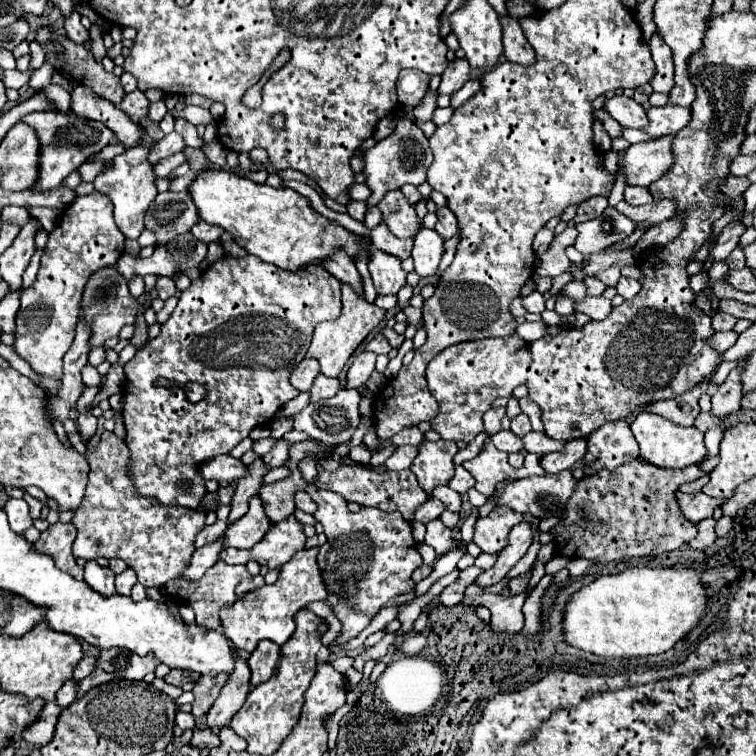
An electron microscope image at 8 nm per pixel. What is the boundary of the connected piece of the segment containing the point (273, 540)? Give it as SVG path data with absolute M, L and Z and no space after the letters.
M291 516L289 520L273 524L265 538L257 542L257 546L249 550L227 548L221 552L221 560L227 564L245 564L247 560L257 560L269 570L275 570L289 562L305 546L305 540L307 538L301 530L301 524L295 516Z

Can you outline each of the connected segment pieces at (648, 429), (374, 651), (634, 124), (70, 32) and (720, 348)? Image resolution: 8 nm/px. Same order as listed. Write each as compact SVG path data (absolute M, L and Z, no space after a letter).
M639 412L637 418L631 424L631 430L635 434L635 440L639 442L641 448L641 460L659 468L685 468L685 466L693 466L699 464L703 458L707 458L707 448L703 442L703 432L699 432L693 426L679 426L663 416L651 414L651 412Z
M396 632L388 633L384 638L378 642L375 646L366 650L363 654L355 658L353 667L359 671L363 671L363 665L366 661L377 660L385 656L388 652L389 647L396 642L399 637Z
M611 96L605 100L605 110L623 128L645 128L649 122L645 108L627 96Z
M73 12L69 18L65 18L65 32L67 32L67 36L69 36L73 42L77 42L77 44L89 42L89 30L81 24L77 12Z
M729 330L729 332L717 332L717 334L713 334L711 338L709 338L709 344L717 350L717 352L725 352L725 350L729 350L733 344L735 344L735 340L737 340L737 332L735 330Z

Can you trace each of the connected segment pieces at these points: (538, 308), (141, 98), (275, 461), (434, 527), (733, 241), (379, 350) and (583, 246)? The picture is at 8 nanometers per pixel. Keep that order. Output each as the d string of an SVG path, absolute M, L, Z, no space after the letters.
M537 290L531 292L529 296L523 298L523 306L527 312L535 312L535 314L541 314L545 310L545 298L543 294L539 294Z
M135 90L135 92L131 92L131 94L125 94L125 98L123 98L123 102L119 104L119 108L121 108L127 116L131 116L133 120L141 120L141 118L147 116L149 104L151 104L151 102L147 100L145 92Z
M279 440L273 448L271 448L271 452L269 454L265 454L265 464L269 466L269 468L277 468L277 466L283 466L287 460L289 460L289 442L285 442L285 440Z
M433 520L433 522L427 524L425 544L431 546L437 552L437 556L443 556L449 550L455 550L455 548L463 546L463 542L453 536L453 530L449 530L441 520Z
M729 224L727 228L723 228L723 232L719 234L717 244L713 246L713 258L715 260L725 260L737 246L739 246L739 238L745 232L745 224Z
M377 334L377 336L367 344L367 350L369 350L369 352L375 352L375 354L389 354L389 352L391 352L391 346L389 346L389 342L385 340L383 334Z
M609 206L601 218L577 224L575 228L579 234L577 234L577 240L573 246L581 254L595 254L595 252L601 252L603 248L613 246L615 242L621 242L623 238L631 236L635 230L635 222Z

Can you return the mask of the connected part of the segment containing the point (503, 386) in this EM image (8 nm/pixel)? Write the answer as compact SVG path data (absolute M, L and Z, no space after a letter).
M517 334L461 342L445 348L427 366L427 384L439 402L439 414L431 420L433 430L437 430L443 440L471 442L483 430L481 418L491 408L493 400L511 396L517 386L527 382L531 368L533 360L529 358L529 344Z

